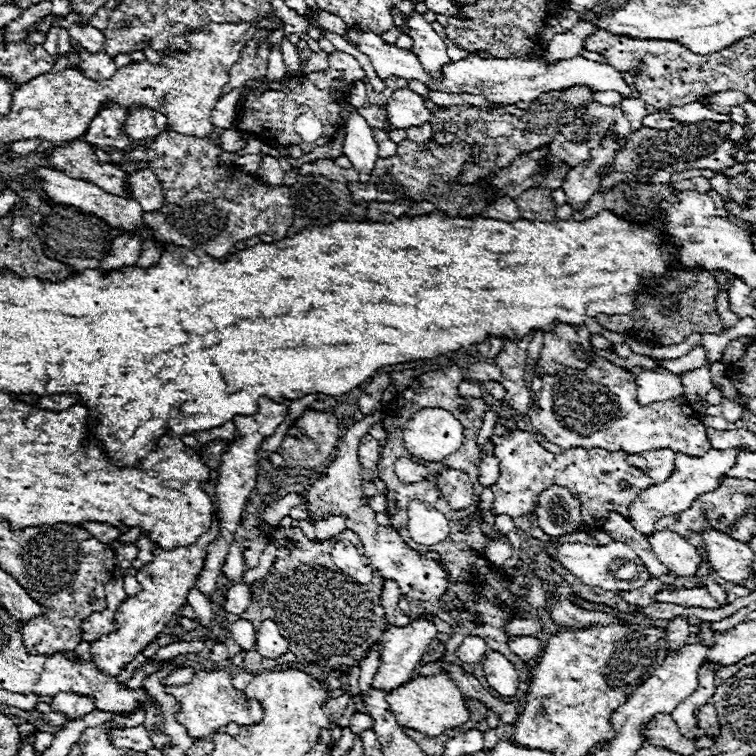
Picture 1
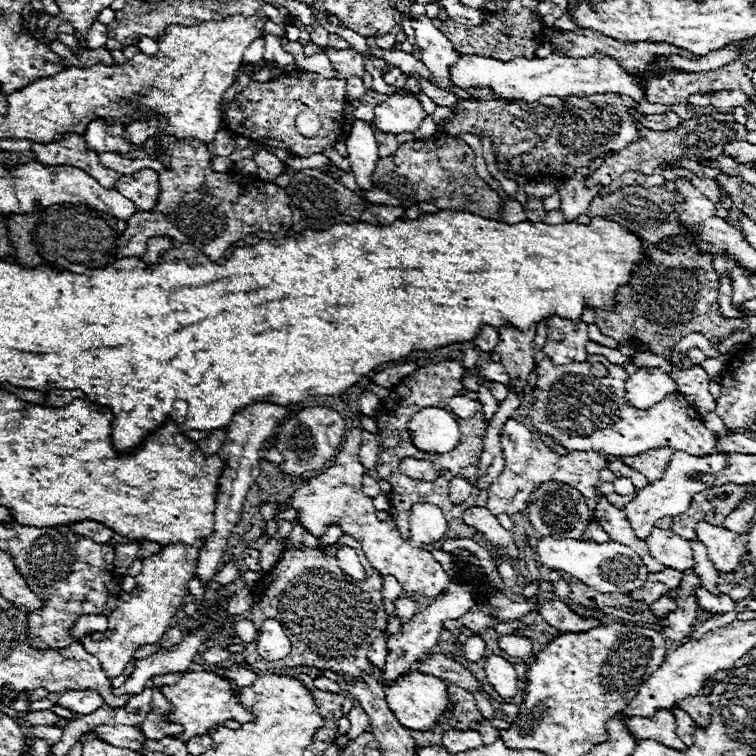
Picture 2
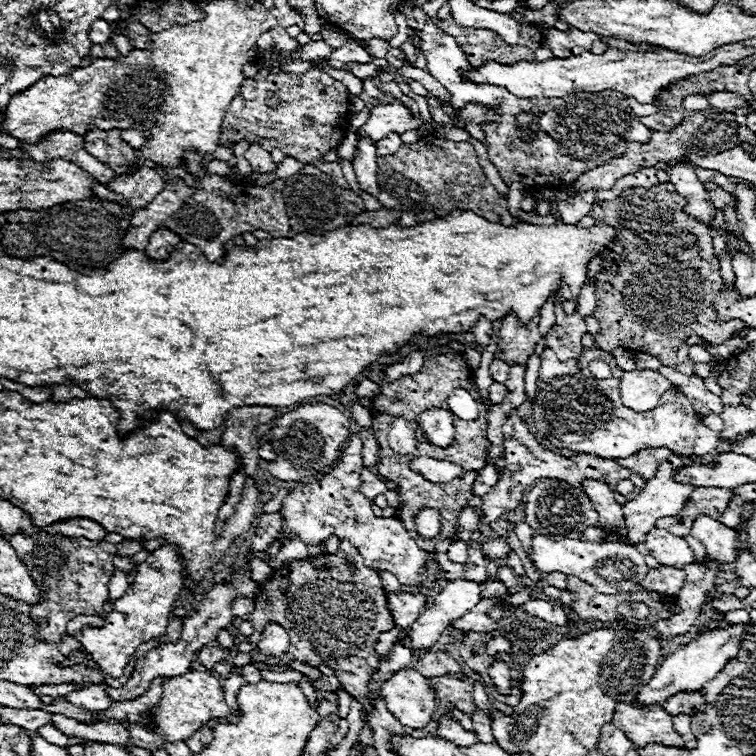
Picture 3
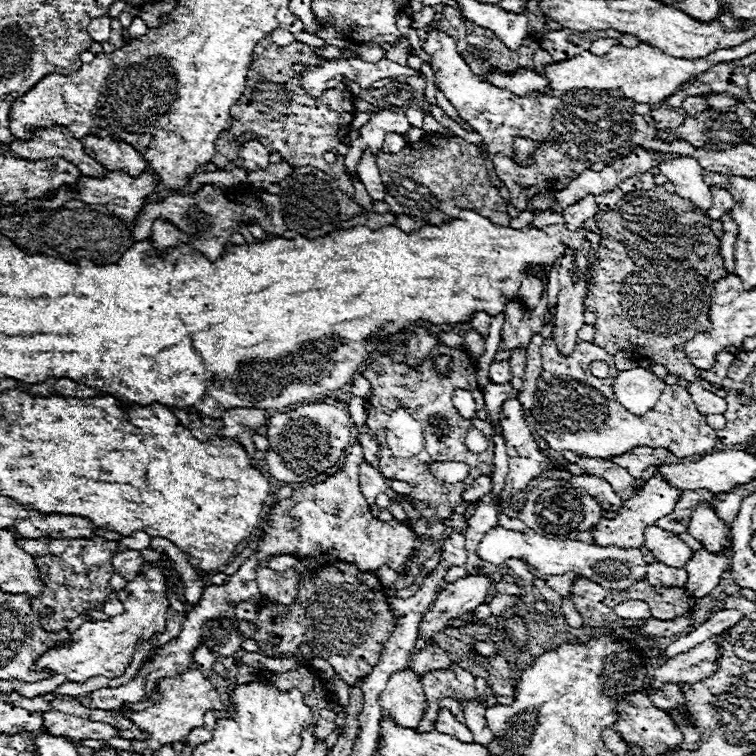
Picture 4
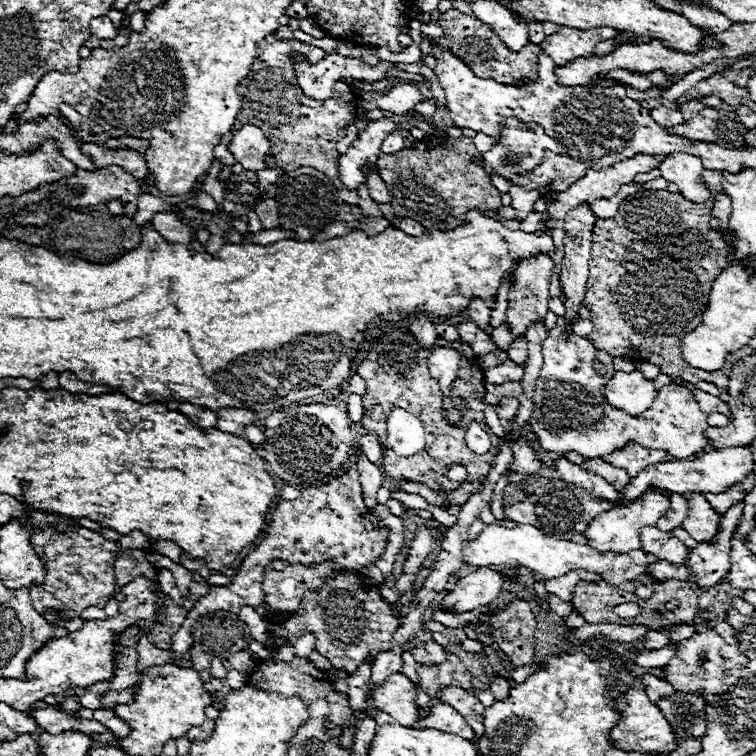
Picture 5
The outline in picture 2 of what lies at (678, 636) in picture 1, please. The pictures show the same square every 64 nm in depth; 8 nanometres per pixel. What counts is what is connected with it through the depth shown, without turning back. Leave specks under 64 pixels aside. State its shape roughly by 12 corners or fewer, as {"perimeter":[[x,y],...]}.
{"perimeter":[[694,570],[684,574],[678,610],[662,622],[666,638],[680,642],[694,630],[700,612],[692,592],[700,588]]}

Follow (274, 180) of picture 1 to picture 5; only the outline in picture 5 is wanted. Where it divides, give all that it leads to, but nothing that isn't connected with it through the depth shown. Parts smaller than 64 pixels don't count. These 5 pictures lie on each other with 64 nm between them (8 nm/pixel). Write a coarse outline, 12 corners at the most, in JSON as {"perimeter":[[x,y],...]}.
{"perimeter":[[242,126],[228,144],[244,170],[264,170],[268,140]]}

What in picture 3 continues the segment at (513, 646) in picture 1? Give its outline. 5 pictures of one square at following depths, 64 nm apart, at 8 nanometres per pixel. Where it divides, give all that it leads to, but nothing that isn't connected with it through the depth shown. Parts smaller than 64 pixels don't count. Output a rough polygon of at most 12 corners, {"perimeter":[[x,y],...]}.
{"perimeter":[[498,636],[486,644],[486,652],[512,652],[512,642]]}

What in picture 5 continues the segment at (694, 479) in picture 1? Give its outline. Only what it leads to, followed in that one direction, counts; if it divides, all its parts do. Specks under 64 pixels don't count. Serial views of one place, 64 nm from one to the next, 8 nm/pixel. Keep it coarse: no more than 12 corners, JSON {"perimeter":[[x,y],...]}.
{"perimeter":[[670,492],[600,514],[584,532],[596,550],[638,550],[640,528],[670,510]]}

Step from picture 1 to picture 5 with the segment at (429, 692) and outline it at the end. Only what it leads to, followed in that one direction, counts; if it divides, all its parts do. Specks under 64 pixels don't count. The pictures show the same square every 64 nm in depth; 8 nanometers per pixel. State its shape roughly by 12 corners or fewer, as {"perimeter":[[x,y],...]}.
{"perimeter":[[396,672],[372,700],[406,728],[418,726],[418,688]]}

